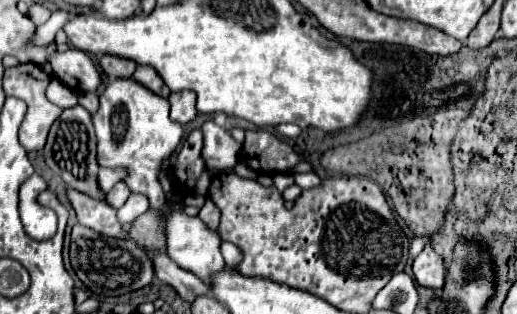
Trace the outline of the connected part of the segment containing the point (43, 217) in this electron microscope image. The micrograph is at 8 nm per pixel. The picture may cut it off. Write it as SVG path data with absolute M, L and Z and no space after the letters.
M39 174L29 176L19 188L19 214L25 232L35 240L47 240L57 230L57 216L51 208L37 204L37 196L47 188Z

